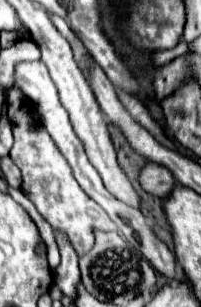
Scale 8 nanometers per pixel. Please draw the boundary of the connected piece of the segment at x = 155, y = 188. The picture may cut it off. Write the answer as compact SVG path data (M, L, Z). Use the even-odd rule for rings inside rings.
M148 161L140 169L138 183L140 183L142 191L146 191L146 193L150 193L154 197L166 197L166 195L170 195L176 181L174 181L174 175L166 167L154 165Z

